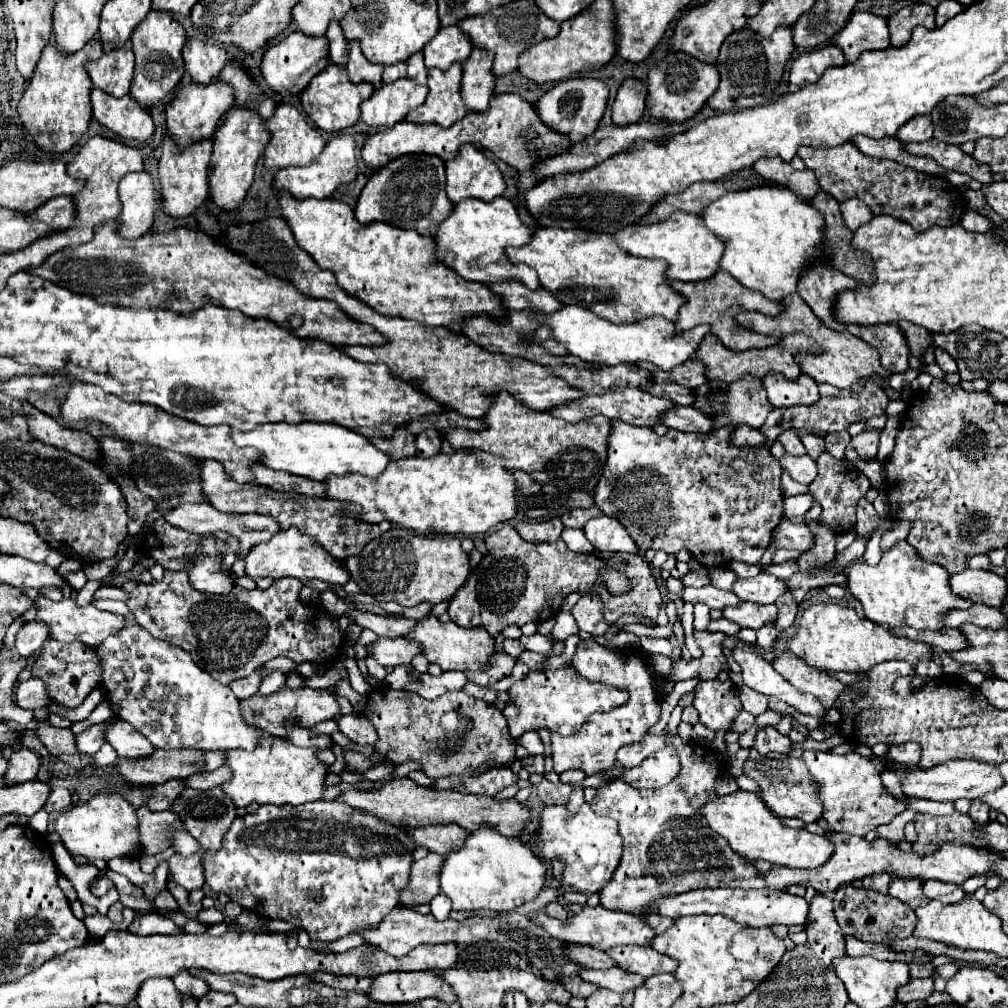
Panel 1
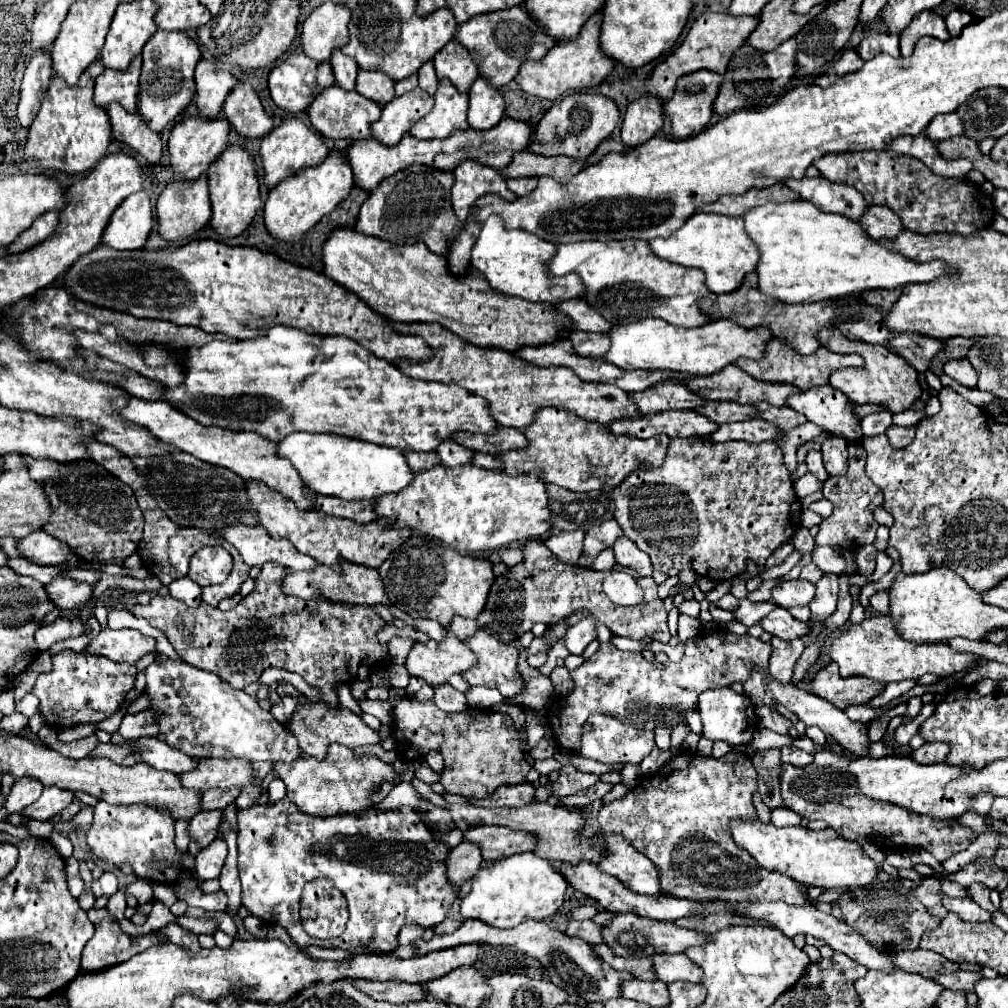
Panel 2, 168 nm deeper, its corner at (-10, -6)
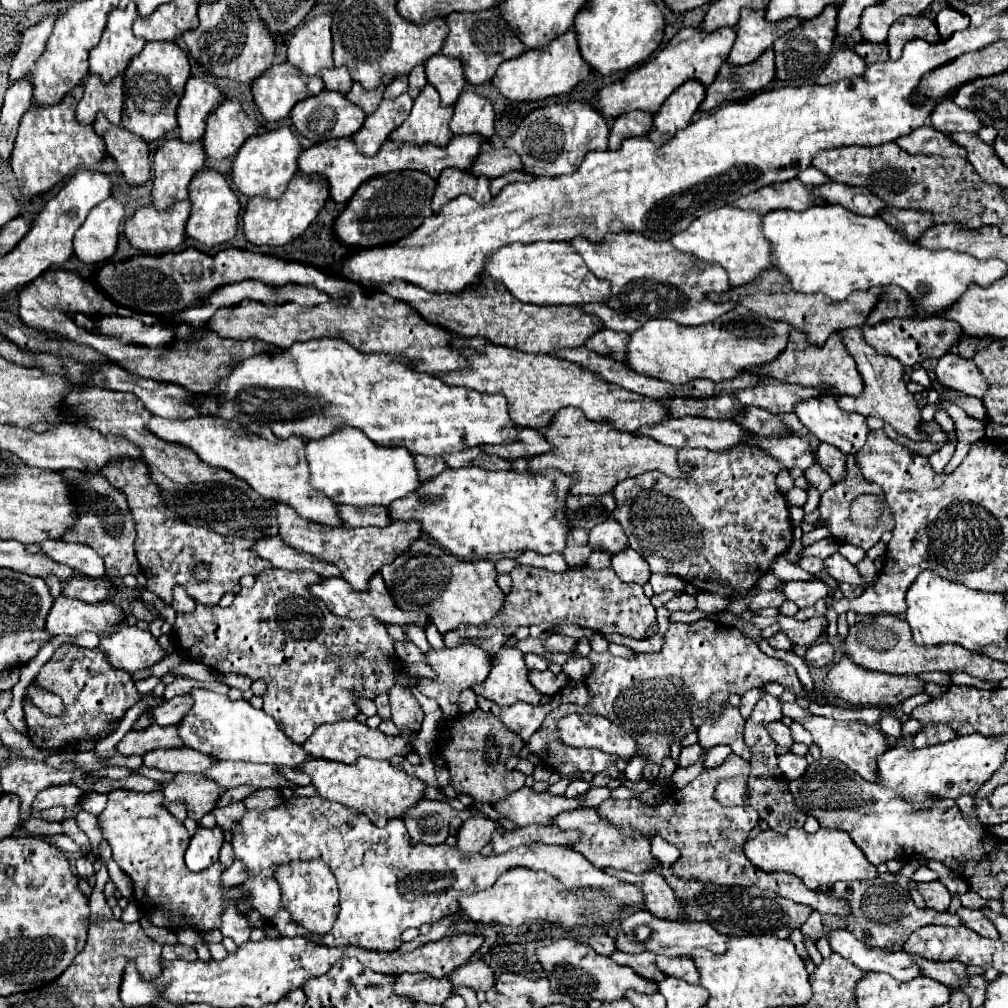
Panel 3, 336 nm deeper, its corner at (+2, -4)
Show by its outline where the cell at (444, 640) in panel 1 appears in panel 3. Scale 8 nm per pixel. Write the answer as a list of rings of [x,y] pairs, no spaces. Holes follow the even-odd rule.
[[[501,647],[499,653],[491,655],[491,671],[487,679],[471,689],[495,703],[513,705],[519,701],[539,705],[545,701],[545,695],[537,693],[527,679],[529,669],[525,667],[523,653],[517,647]]]

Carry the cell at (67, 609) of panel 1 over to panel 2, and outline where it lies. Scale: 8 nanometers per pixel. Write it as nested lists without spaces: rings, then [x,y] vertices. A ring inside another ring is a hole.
[[[105,627],[95,639],[91,639],[85,651],[93,655],[103,655],[115,663],[135,665],[143,655],[157,653],[155,643],[157,641],[153,637],[147,637],[135,629],[113,631]]]

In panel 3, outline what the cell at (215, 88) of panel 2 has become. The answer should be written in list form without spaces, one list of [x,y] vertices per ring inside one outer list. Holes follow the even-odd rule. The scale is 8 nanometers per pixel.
[[[189,77],[177,107],[179,137],[187,143],[201,139],[205,133],[207,117],[217,107],[217,103],[221,103],[221,99],[223,93],[213,83],[201,77]]]

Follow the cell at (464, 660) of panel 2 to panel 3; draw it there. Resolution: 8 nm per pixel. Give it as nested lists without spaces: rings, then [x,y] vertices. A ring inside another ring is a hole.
[[[463,643],[459,647],[443,647],[443,649],[431,649],[429,653],[425,653],[427,665],[431,665],[431,669],[435,671],[435,679],[427,679],[427,677],[419,677],[417,679],[417,689],[435,699],[441,705],[441,711],[445,717],[455,717],[457,715],[457,697],[463,689],[471,687],[473,683],[481,683],[481,679],[485,679],[485,675],[489,673],[489,655],[479,649],[477,645],[471,643]]]

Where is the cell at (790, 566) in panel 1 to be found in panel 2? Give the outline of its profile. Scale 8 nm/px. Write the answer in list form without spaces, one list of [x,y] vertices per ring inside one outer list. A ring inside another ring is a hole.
[[[809,563],[809,565],[805,565],[803,567],[803,573],[801,573],[801,579],[807,579],[807,581],[811,581],[811,583],[817,583],[821,577],[823,577],[825,573],[817,567],[817,565],[813,565],[813,563]]]

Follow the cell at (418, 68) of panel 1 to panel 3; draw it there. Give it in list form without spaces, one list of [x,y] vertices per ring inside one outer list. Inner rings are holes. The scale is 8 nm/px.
[[[423,65],[413,67],[411,73],[409,73],[409,91],[407,91],[407,93],[415,99],[415,97],[419,95],[419,91],[421,91],[425,85],[427,85],[427,77],[425,77]]]

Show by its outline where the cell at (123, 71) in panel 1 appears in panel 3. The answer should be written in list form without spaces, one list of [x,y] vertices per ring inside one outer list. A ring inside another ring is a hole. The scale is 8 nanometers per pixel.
[[[89,75],[85,81],[83,99],[77,105],[77,121],[93,123],[97,111],[105,111],[113,125],[121,123],[123,115],[123,75],[103,83],[99,75]]]

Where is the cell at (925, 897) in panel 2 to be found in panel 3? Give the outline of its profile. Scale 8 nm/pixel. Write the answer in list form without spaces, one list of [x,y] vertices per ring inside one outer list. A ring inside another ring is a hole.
[[[933,881],[933,883],[919,885],[919,893],[921,893],[927,907],[931,907],[935,911],[947,911],[949,909],[951,895],[949,895],[949,891],[947,891],[947,887],[943,883]]]

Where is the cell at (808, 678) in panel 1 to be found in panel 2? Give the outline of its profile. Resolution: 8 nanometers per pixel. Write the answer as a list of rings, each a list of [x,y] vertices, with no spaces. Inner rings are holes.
[[[835,663],[823,667],[815,679],[809,681],[809,685],[819,697],[831,701],[839,709],[855,703],[869,703],[885,689],[885,685],[877,685],[877,681],[865,681],[865,677],[843,679]]]

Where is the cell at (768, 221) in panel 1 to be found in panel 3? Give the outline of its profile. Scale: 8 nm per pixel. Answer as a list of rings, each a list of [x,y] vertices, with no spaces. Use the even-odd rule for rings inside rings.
[[[813,205],[805,211],[791,211],[791,209],[777,209],[763,215],[761,231],[765,239],[771,243],[771,263],[779,269],[787,281],[791,283],[793,291],[797,293],[823,293],[831,299],[845,299],[853,291],[883,287],[883,285],[899,285],[903,287],[915,301],[919,301],[925,311],[941,311],[941,307],[949,307],[955,303],[959,295],[965,291],[969,283],[977,283],[987,287],[989,283],[1005,277],[1005,263],[999,259],[977,261],[967,253],[953,253],[953,251],[929,251],[921,249],[915,243],[905,241],[903,235],[887,227],[881,217],[863,217],[853,211],[847,211],[841,205]]]

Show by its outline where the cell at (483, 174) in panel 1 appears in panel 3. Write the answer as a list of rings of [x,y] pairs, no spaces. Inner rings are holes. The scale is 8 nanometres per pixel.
[[[445,169],[441,173],[441,177],[437,179],[435,197],[431,201],[433,211],[439,213],[439,209],[445,203],[449,203],[451,199],[455,199],[463,193],[477,199],[477,203],[489,203],[491,201],[489,179],[487,177],[475,177],[469,171],[461,171],[461,169]]]

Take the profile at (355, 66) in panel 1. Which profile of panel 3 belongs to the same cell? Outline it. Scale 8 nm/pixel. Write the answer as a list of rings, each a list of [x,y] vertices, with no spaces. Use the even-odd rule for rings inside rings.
[[[357,81],[353,83],[351,91],[347,93],[347,99],[355,105],[359,105],[367,115],[371,115],[373,111],[377,111],[381,99],[383,99],[383,91],[385,91],[385,85],[379,85],[375,89],[363,89]]]

